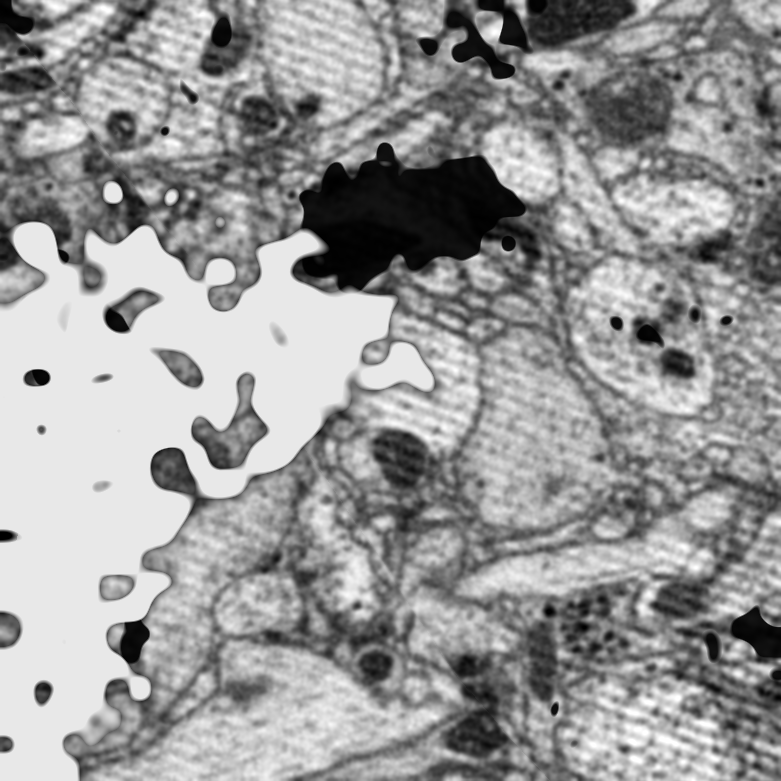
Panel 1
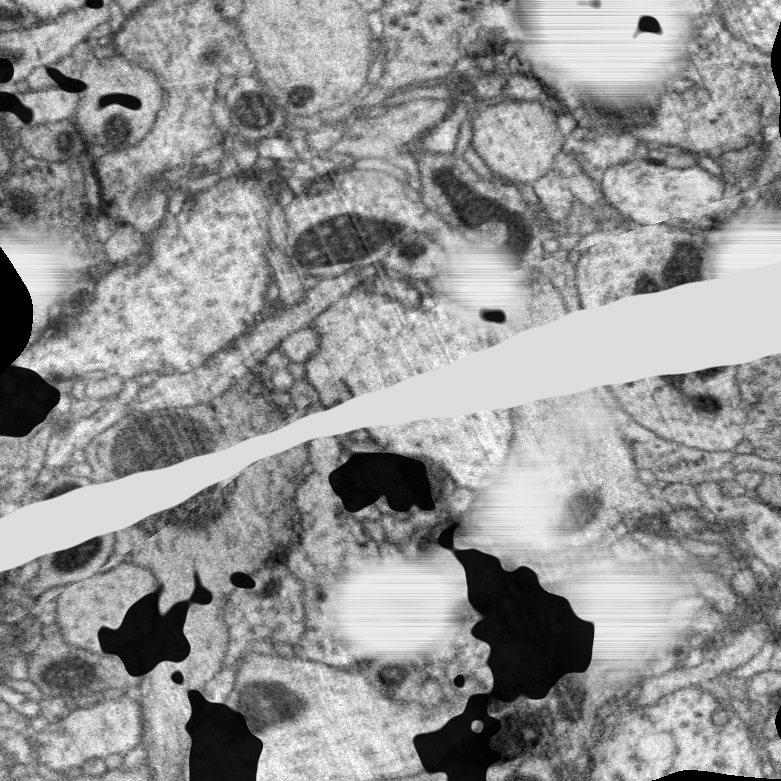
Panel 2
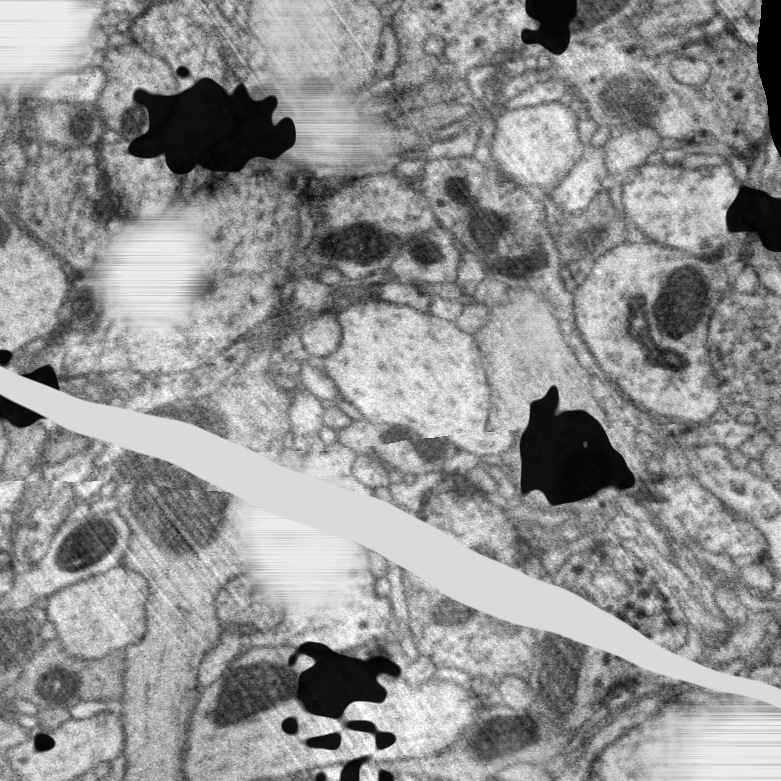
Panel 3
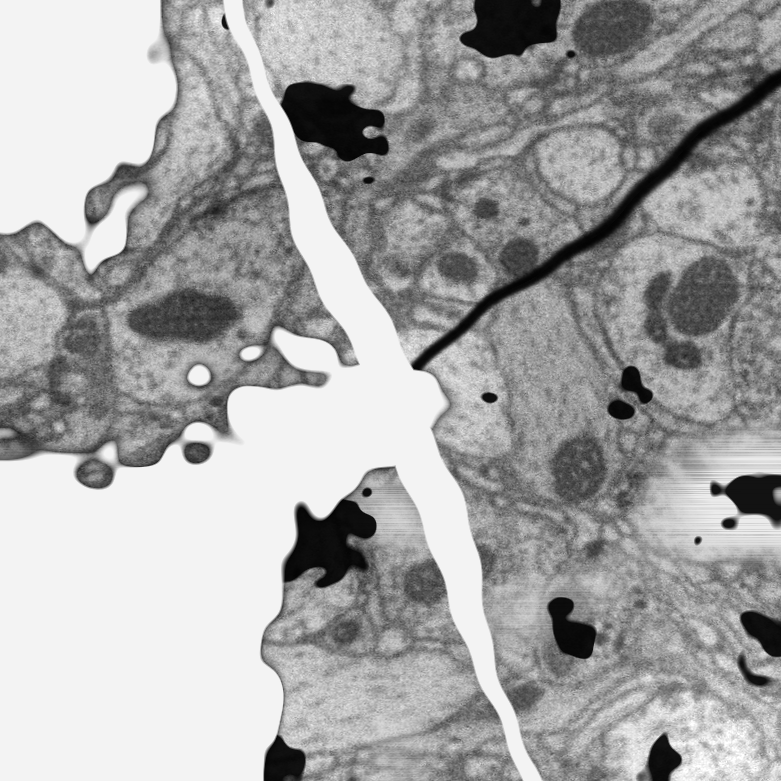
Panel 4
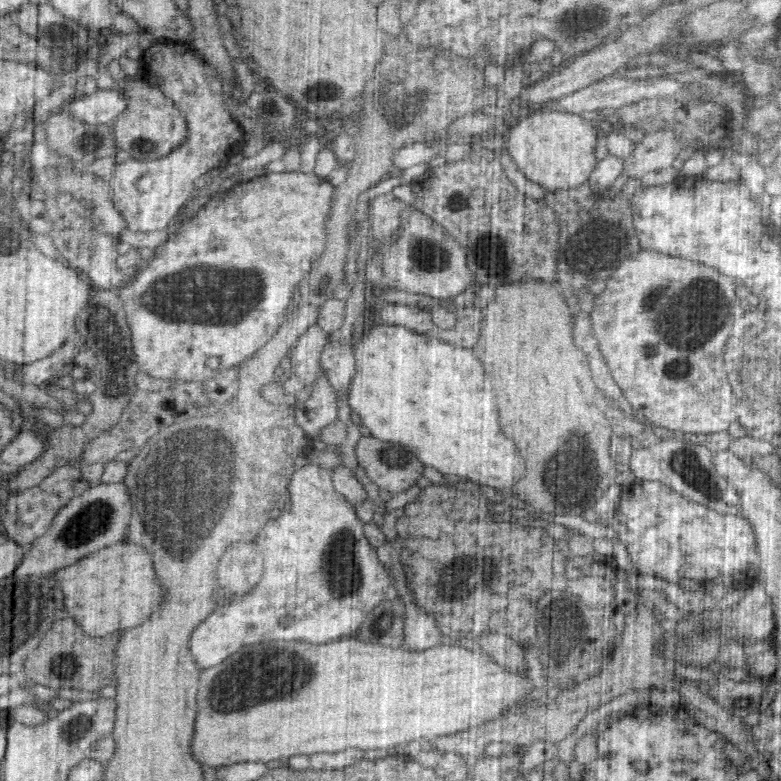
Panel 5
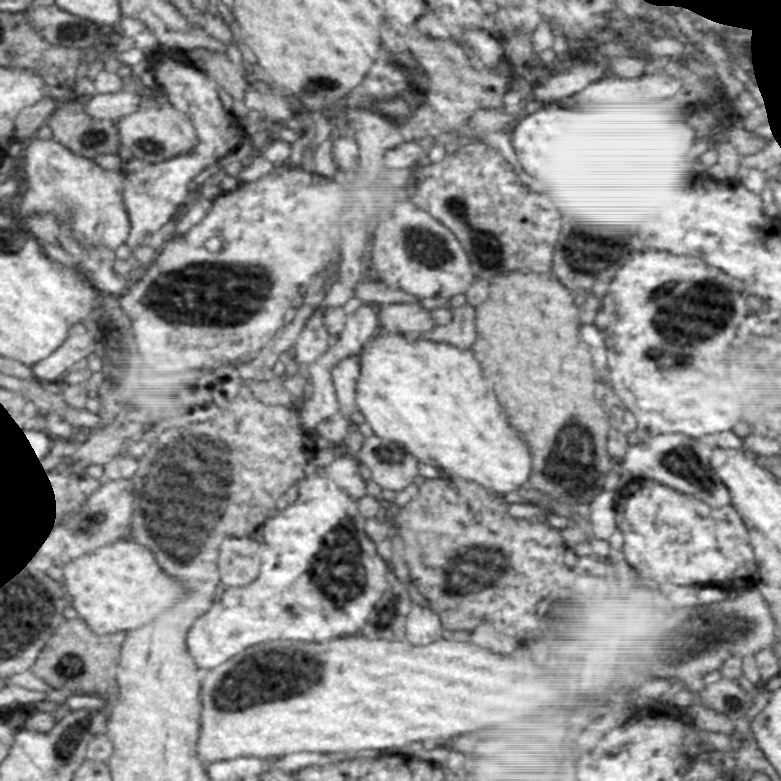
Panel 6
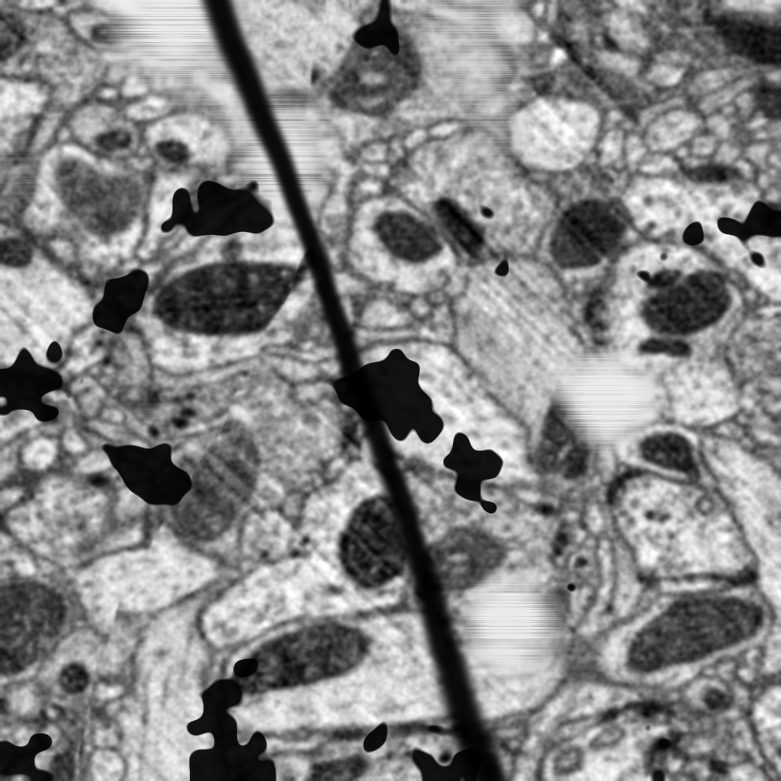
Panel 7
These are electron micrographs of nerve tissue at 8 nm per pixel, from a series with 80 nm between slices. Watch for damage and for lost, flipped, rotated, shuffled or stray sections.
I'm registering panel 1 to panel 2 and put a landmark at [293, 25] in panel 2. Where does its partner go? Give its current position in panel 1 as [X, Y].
[303, 31]

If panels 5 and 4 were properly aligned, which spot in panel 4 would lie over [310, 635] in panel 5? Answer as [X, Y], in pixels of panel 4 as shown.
[275, 636]

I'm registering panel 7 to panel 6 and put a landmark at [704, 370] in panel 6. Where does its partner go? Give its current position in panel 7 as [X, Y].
[696, 362]

